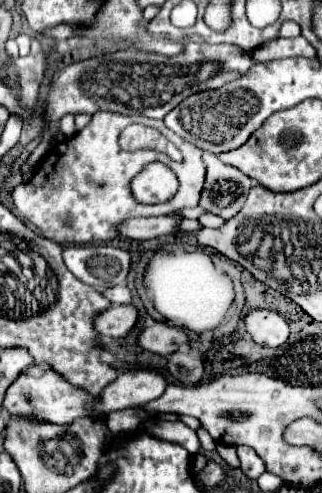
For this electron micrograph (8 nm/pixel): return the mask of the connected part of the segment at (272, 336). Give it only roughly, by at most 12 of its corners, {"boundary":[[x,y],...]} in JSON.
{"boundary":[[270,309],[244,317],[248,335],[264,347],[282,347],[288,323]]}

